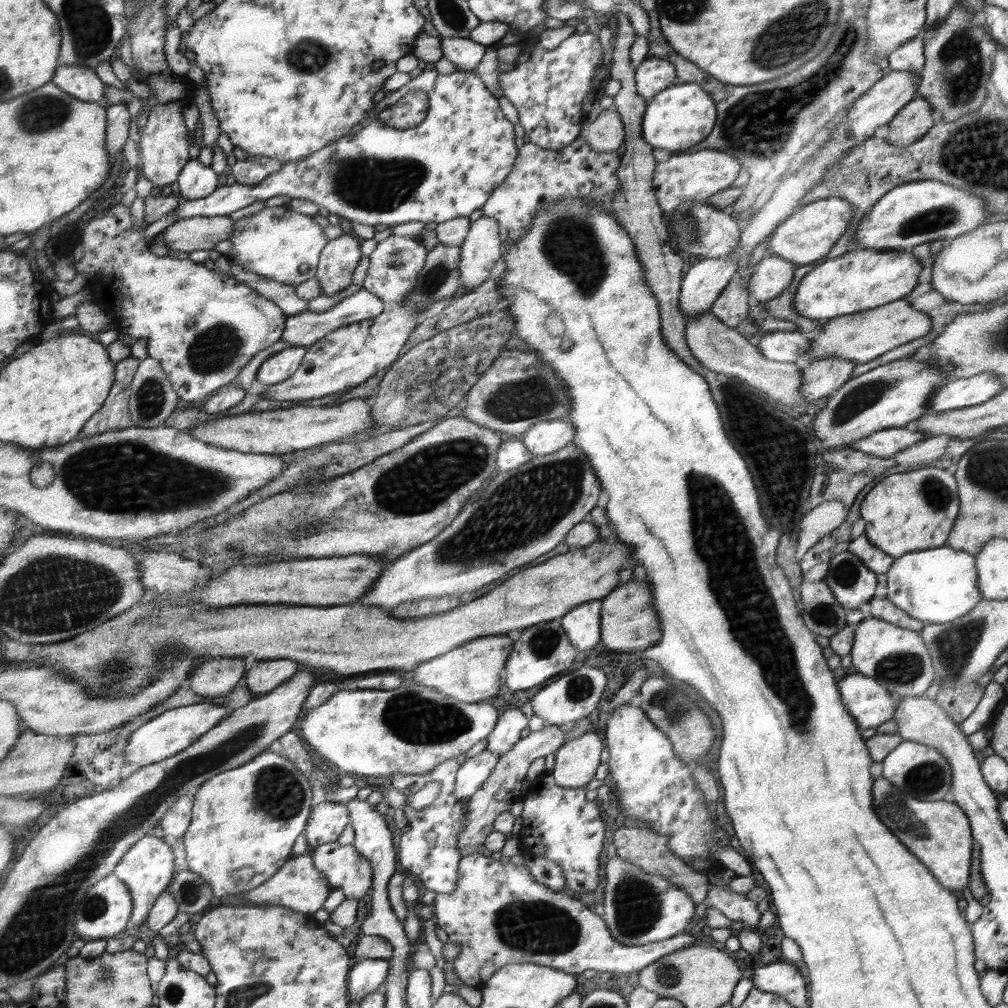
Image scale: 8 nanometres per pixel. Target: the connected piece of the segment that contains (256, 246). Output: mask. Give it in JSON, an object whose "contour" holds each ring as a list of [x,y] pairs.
{"contour":[[[287,205],[265,207],[236,221],[236,231],[230,241],[232,250],[226,256],[231,266],[238,265],[254,274],[294,287],[315,276],[320,252],[328,244],[322,226],[314,222],[312,215],[300,214]]]}

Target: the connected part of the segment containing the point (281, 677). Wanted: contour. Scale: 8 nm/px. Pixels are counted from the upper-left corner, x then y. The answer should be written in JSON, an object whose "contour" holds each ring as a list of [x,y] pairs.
{"contour":[[[270,659],[257,662],[252,669],[245,674],[247,686],[257,696],[270,693],[286,683],[298,672],[296,661]]]}

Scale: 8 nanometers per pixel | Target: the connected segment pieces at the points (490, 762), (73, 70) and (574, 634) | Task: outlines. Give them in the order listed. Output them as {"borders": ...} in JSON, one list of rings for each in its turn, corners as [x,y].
{"borders":[[[[487,748],[466,759],[459,768],[456,778],[456,797],[458,804],[466,803],[471,794],[474,794],[492,772],[498,762],[500,754],[490,752]]],[[[64,66],[58,70],[53,82],[80,100],[101,104],[106,102],[107,85],[102,82],[96,69],[90,66]]],[[[601,599],[591,600],[561,617],[564,630],[576,650],[588,650],[602,643],[602,604]]]]}

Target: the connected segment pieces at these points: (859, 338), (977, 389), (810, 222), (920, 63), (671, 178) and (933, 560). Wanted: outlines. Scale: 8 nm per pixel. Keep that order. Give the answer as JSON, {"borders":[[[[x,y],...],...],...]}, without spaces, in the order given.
{"borders":[[[[900,299],[876,309],[868,309],[862,313],[854,313],[824,321],[824,331],[811,340],[809,358],[796,366],[804,371],[808,365],[822,359],[846,359],[856,364],[864,364],[879,358],[881,354],[898,348],[931,332],[932,321],[925,312],[914,310],[906,299]]],[[[990,372],[953,379],[935,394],[930,412],[939,413],[980,404],[990,400],[1003,389],[1001,378]]],[[[823,198],[808,205],[802,205],[770,236],[770,250],[774,255],[788,259],[796,266],[807,265],[825,258],[836,242],[847,233],[853,216],[851,202],[843,198]]],[[[920,36],[900,46],[889,56],[889,70],[908,71],[913,75],[920,75],[926,64],[926,40]]],[[[700,150],[694,154],[678,154],[672,156],[665,162],[660,162],[656,175],[656,194],[659,197],[660,205],[664,211],[664,218],[671,218],[672,213],[683,203],[689,200],[706,199],[708,196],[728,188],[732,180],[740,172],[740,162],[732,158],[726,152],[718,150]]],[[[946,545],[906,553],[896,558],[886,576],[886,598],[924,624],[955,621],[970,613],[983,598],[978,585],[975,555]]]]}

